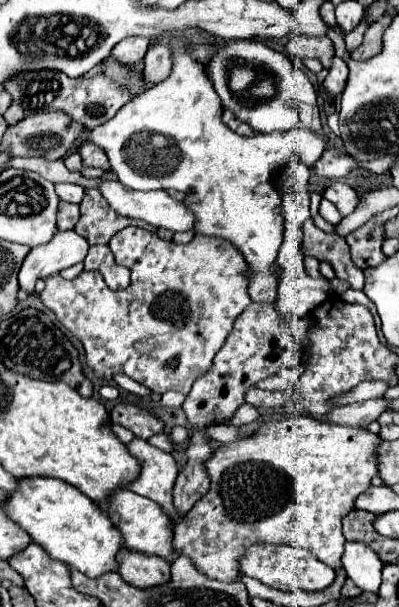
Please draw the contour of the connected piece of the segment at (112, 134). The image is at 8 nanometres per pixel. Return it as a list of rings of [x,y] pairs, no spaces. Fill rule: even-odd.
[[[171,36],[167,46],[171,48],[171,60],[173,60],[171,74],[157,86],[145,90],[141,96],[127,102],[109,122],[91,130],[87,140],[105,148],[111,168],[125,186],[135,190],[173,188],[183,192],[185,194],[183,204],[189,206],[189,210],[195,216],[195,234],[215,236],[215,238],[219,236],[231,242],[245,256],[249,264],[251,300],[257,304],[273,304],[277,300],[277,278],[271,272],[271,264],[275,262],[277,250],[281,248],[281,194],[271,182],[273,170],[297,160],[307,166],[315,164],[323,154],[323,150],[327,148],[327,140],[325,136],[301,128],[289,132],[257,134],[251,138],[239,136],[221,122],[223,114],[221,100],[213,90],[209,78],[205,76],[203,64],[199,64],[191,56],[187,40],[183,36]]]

